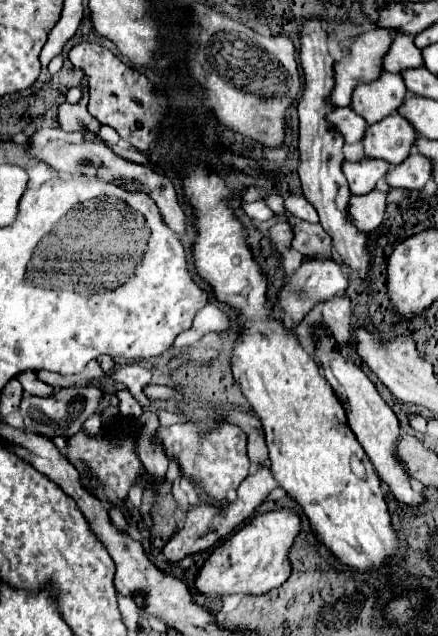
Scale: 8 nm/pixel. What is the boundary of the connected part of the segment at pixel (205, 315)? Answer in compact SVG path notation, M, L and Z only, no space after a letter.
M207 304L195 318L193 328L181 332L175 338L175 348L187 348L195 342L199 342L205 334L223 334L229 330L229 316L217 306L217 304Z

